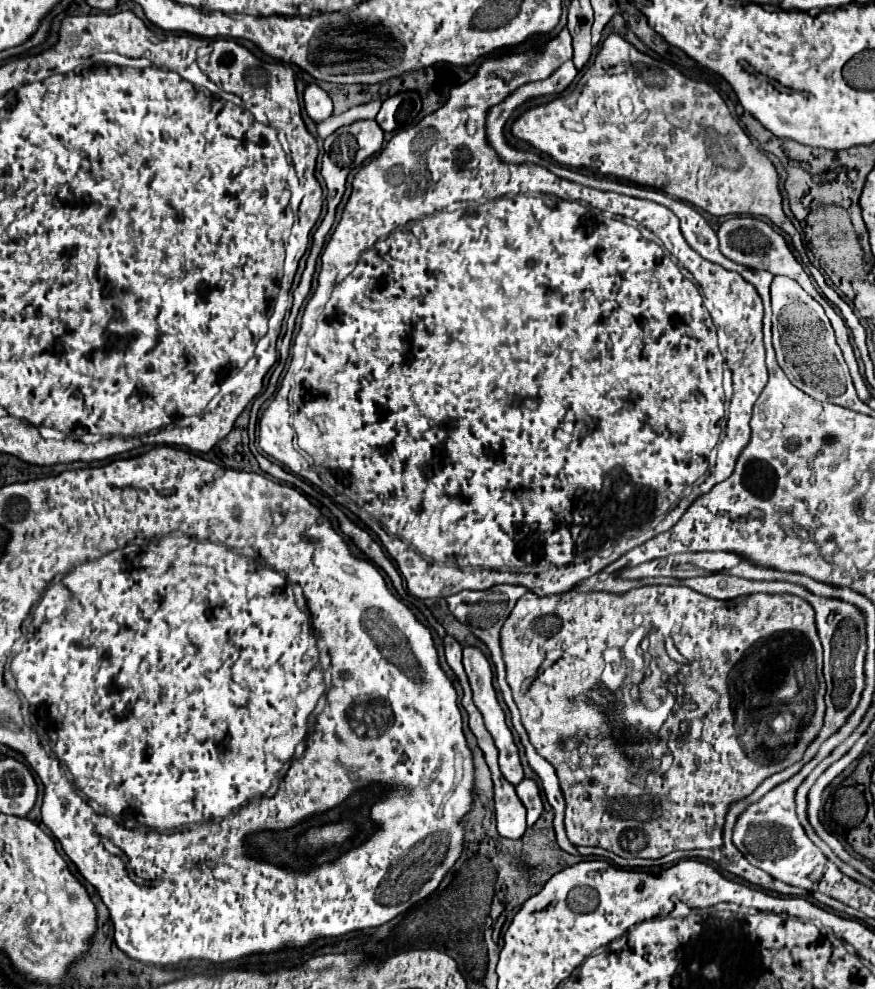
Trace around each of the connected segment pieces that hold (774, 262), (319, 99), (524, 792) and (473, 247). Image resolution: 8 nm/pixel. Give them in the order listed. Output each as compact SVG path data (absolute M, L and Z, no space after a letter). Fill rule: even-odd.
M732 217L728 221L724 221L720 227L718 227L718 239L720 239L720 251L724 257L728 257L730 261L734 263L740 263L740 265L746 265L746 267L754 267L754 269L766 269L774 275L786 275L794 281L798 281L826 311L828 319L832 321L832 327L836 331L836 337L842 337L842 335L848 335L848 329L846 329L846 323L842 321L842 317L830 307L830 303L814 289L808 273L802 269L802 265L796 261L796 257L792 255L788 243L784 241L784 237L780 233L776 233L768 223L756 219L756 217Z
M310 83L306 85L304 89L304 107L306 107L306 113L312 121L324 121L332 115L332 99L328 97L328 93L316 85L316 83Z
M524 779L516 787L516 793L518 793L520 801L524 803L524 807L528 811L528 827L532 827L540 819L540 815L544 811L542 799L540 799L540 789L538 789L538 785L532 779Z
M562 29L556 37L548 39L548 41L542 43L542 45L532 45L528 51L522 51L522 53L504 53L504 55L498 55L498 57L486 57L486 59L480 63L480 67L478 67L478 71L476 71L476 75L474 75L472 79L468 79L466 83L456 85L456 87L450 89L450 99L448 99L438 111L426 115L426 117L424 117L418 125L414 125L412 129L400 129L400 131L396 131L394 137L386 143L386 147L384 147L378 155L374 155L364 167L358 169L358 173L354 175L354 181L352 181L352 193L350 193L348 203L344 205L344 211L342 211L342 219L340 219L336 231L332 233L330 241L326 243L326 247L324 247L324 251L322 251L322 257L320 257L320 259L324 259L324 261L322 261L322 269L320 269L320 275L318 275L318 287L316 287L314 295L310 297L304 308L301 328L292 346L289 370L283 378L279 390L276 392L274 401L268 405L268 409L262 413L262 419L260 419L260 425L262 425L262 427L260 427L260 447L264 449L264 453L268 453L274 461L280 461L280 463L286 465L292 473L296 473L296 475L300 475L302 479L318 485L318 487L324 489L324 491L328 489L326 483L332 485L338 493L332 489L328 495L330 495L334 501L337 501L338 504L348 507L354 515L358 515L358 517L362 519L362 523L364 523L368 529L372 529L372 531L378 535L378 539L382 541L382 545L384 545L386 551L390 553L390 557L396 561L400 573L404 575L410 593L416 595L416 597L422 597L422 599L426 599L426 597L450 597L450 595L454 595L454 593L458 593L458 591L464 591L464 589L488 589L488 587L492 587L494 583L524 585L524 587L528 587L532 593L542 595L542 597L554 595L554 593L564 593L564 591L570 591L578 581L582 581L582 579L586 579L586 577L596 575L598 571L602 571L606 565L610 565L612 561L616 561L620 555L624 555L624 553L630 551L632 547L642 545L642 543L646 541L646 537L652 539L652 537L656 537L658 533L668 531L668 529L682 517L682 513L688 509L688 505L690 505L698 495L710 491L716 483L720 483L720 481L724 481L726 477L730 477L730 473L732 473L732 469L734 469L734 463L736 463L740 451L742 451L742 449L746 447L746 443L750 441L750 415L752 415L752 405L754 405L754 401L758 399L758 395L762 393L762 389L764 389L764 385L766 385L766 381L768 381L768 369L766 369L766 363L764 363L764 343L762 343L762 313L764 313L764 311L762 311L762 299L758 297L758 291L756 291L742 275L738 275L738 273L734 273L734 271L728 271L728 269L724 269L724 267L720 267L720 265L714 265L714 263L706 261L704 257L700 257L700 255L686 243L686 239L684 239L684 235L682 235L682 231L680 231L680 227L678 227L678 217L676 217L670 209L666 209L666 207L662 207L662 205L658 205L658 203L652 203L652 201L634 199L634 197L626 197L626 195L618 195L618 193L608 193L608 191L598 191L598 189L582 187L582 185L578 185L578 183L570 183L570 181L566 181L566 179L554 177L548 169L544 169L544 167L540 167L540 165L530 165L530 163L528 163L528 165L520 165L520 167L518 167L518 165L506 165L506 163L502 163L502 161L498 159L498 155L486 145L486 133L484 133L484 117L486 117L486 111L488 111L492 105L500 103L506 95L510 95L518 85L524 85L524 83L530 83L530 81L540 81L540 79L550 77L550 75L552 75L564 61L568 61L568 59L572 59L572 37L570 37L568 29ZM470 113L472 113L472 129L466 129ZM712 449L718 452L714 469L710 471L710 475L706 477L704 483L700 483L698 487L692 487L694 481L696 481L700 475L704 475L704 471L708 469L708 455L710 455ZM686 487L692 487L692 493L690 493L688 497L680 499L680 497L682 497L682 491L684 491ZM656 515L666 515L666 517L651 531L648 531L648 529L652 527L650 523L652 523L652 519L654 519Z

